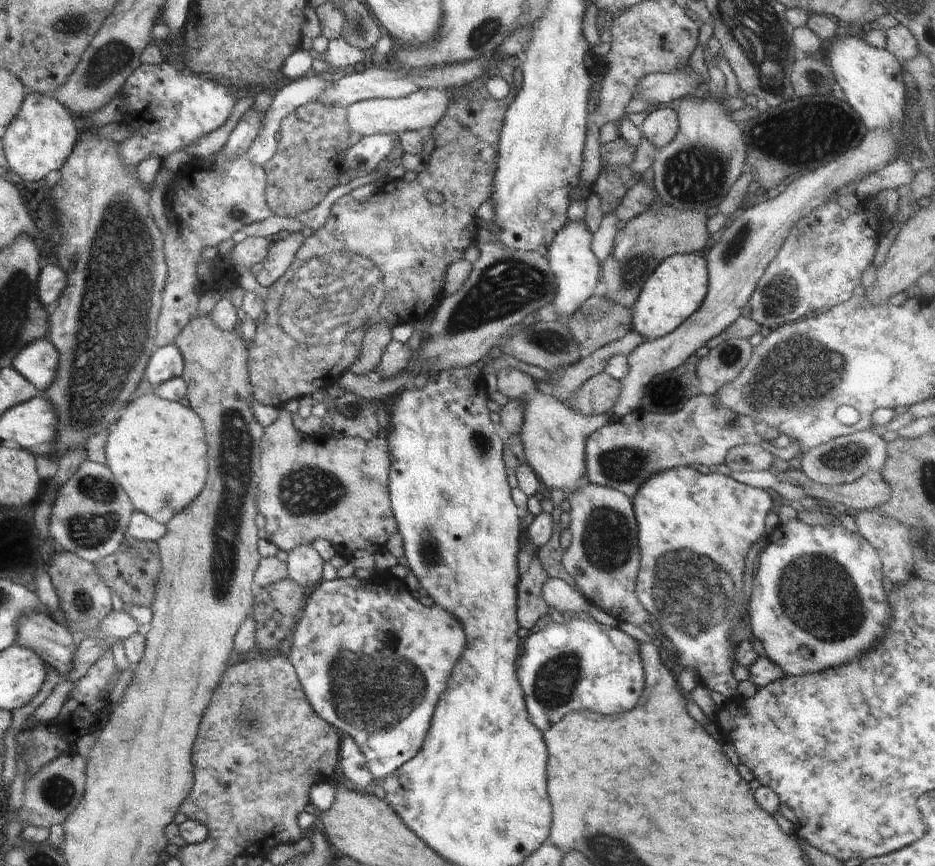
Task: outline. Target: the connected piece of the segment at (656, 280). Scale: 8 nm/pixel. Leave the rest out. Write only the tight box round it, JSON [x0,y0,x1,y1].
[632,253,708,340]

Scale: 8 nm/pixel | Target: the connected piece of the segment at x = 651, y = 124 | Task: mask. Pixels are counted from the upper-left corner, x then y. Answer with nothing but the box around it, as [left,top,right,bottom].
[641,105,678,152]

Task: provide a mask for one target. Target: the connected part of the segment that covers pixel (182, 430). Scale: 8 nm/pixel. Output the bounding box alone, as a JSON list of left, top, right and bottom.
[105,394,206,524]

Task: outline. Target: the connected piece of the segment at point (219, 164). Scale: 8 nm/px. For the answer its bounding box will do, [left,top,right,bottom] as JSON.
[157,149,272,347]

